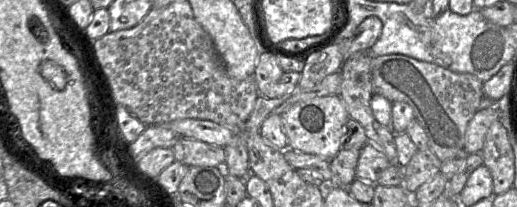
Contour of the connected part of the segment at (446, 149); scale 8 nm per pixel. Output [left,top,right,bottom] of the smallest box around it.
[371,54,484,162]

